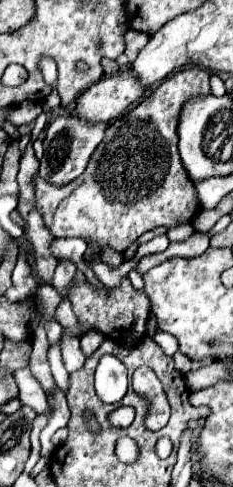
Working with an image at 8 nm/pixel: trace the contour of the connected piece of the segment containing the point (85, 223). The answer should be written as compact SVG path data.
M181 69L165 79L149 97L145 97L133 111L115 119L101 145L91 155L91 161L83 175L73 179L67 185L51 185L39 173L35 173L35 207L43 215L45 227L53 237L81 237L85 239L95 253L93 259L101 253L103 247L111 247L115 251L127 249L133 241L137 241L145 231L155 227L177 227L179 223L191 223L195 215L201 211L199 195L195 191L193 181L181 165L181 157L177 151L177 127L183 105L193 97L205 97L209 91L209 71L205 69Z

